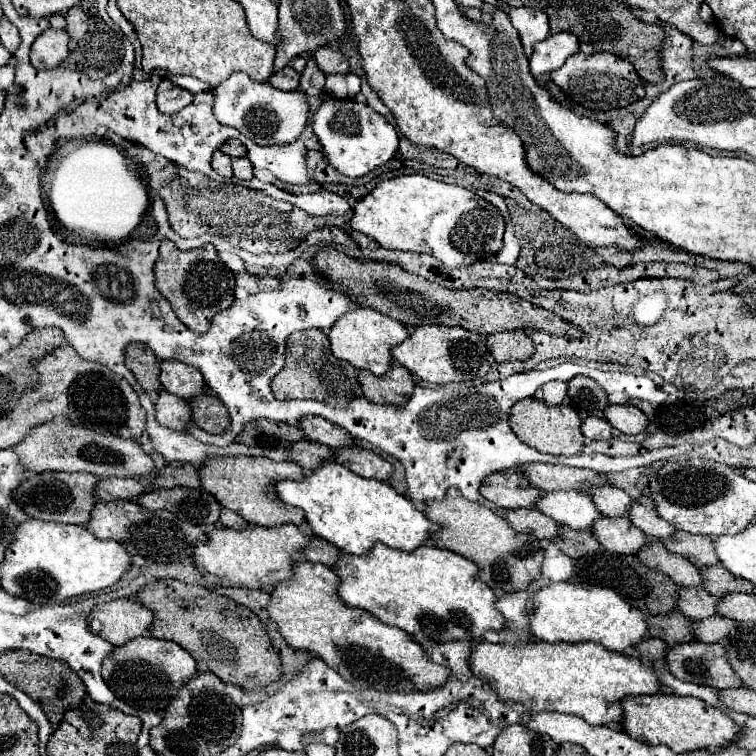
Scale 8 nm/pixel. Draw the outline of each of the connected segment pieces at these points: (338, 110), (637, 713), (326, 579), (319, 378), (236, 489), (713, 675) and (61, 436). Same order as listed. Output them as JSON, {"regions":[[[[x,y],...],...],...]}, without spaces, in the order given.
{"regions":[[[[324,99],[314,111],[310,125],[320,141],[326,163],[346,177],[362,177],[368,171],[390,161],[398,151],[396,129],[372,107],[354,99]]],[[[656,693],[652,697],[628,697],[624,701],[624,731],[630,737],[644,741],[648,745],[668,745],[674,753],[708,749],[708,747],[726,747],[738,739],[740,727],[720,709],[712,707],[696,697],[680,697],[680,695],[664,695]]],[[[298,561],[294,565],[294,579],[274,587],[268,613],[292,649],[302,649],[324,659],[348,683],[360,689],[410,693],[434,691],[436,685],[446,683],[450,677],[448,667],[434,663],[412,635],[384,625],[364,609],[348,607],[338,597],[338,585],[340,579],[334,569]]],[[[318,329],[294,333],[288,339],[288,357],[286,357],[284,369],[272,381],[272,389],[274,389],[274,397],[280,401],[284,401],[284,399],[316,399],[316,401],[322,401],[336,409],[348,407],[348,403],[354,397],[362,395],[362,387],[356,379],[356,369],[350,363],[340,361],[332,355],[328,337],[324,333],[320,333]]],[[[212,457],[212,461],[206,461],[206,465],[200,469],[202,487],[208,493],[212,493],[222,507],[236,511],[248,523],[262,525],[262,527],[276,527],[284,523],[302,525],[306,521],[302,509],[282,503],[274,491],[276,481],[284,481],[284,479],[302,481],[304,477],[306,477],[306,471],[300,465],[292,461],[276,463],[266,457],[222,457],[222,459]]],[[[702,641],[682,643],[668,649],[666,661],[670,673],[682,681],[706,685],[716,691],[742,687],[722,645],[708,645]]],[[[56,417],[56,421],[38,425],[24,441],[16,447],[20,453],[20,461],[24,461],[26,469],[36,473],[44,471],[86,471],[96,477],[144,477],[154,473],[156,465],[140,447],[138,441],[128,441],[116,435],[104,435],[94,429],[82,429],[64,421],[64,417]]]]}

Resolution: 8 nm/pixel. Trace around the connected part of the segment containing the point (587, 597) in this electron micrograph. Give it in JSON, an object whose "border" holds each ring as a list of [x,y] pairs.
{"border":[[[554,583],[532,597],[530,627],[536,639],[546,643],[594,641],[610,651],[626,651],[646,637],[648,623],[640,609],[626,603],[608,587],[588,583]]]}

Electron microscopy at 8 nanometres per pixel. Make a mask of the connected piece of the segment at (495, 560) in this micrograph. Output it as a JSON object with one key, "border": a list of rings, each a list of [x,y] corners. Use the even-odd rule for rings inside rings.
{"border":[[[450,489],[444,501],[428,501],[424,515],[432,523],[440,525],[440,529],[430,537],[430,543],[474,561],[480,567],[480,579],[492,589],[500,589],[500,595],[524,591],[540,577],[540,565],[544,559],[540,541],[526,533],[516,533],[504,517],[488,507],[464,499],[456,489]]]}

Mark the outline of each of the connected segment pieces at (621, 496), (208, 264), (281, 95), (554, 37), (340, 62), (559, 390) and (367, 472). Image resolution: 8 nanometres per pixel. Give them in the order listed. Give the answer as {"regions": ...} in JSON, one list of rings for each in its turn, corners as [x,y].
{"regions":[[[[604,485],[604,489],[592,489],[590,497],[592,501],[596,501],[596,507],[606,517],[628,517],[628,509],[634,501],[628,493],[610,485]]],[[[162,241],[160,257],[154,267],[156,289],[170,301],[176,317],[194,333],[206,333],[212,317],[228,309],[234,301],[234,273],[220,261],[214,245],[194,251],[180,251],[172,241]]],[[[232,73],[222,85],[214,89],[214,117],[222,125],[238,129],[244,137],[258,145],[274,145],[296,141],[308,121],[306,95],[300,91],[280,91],[270,83],[252,81],[246,73]]],[[[552,33],[548,35],[544,41],[534,45],[530,59],[530,73],[542,75],[542,73],[550,73],[554,69],[560,69],[564,65],[564,61],[578,53],[578,39],[572,33]]],[[[320,47],[314,51],[314,59],[320,67],[320,71],[324,75],[330,75],[330,73],[348,73],[348,61],[346,57],[332,49],[332,47]]],[[[550,381],[550,383],[546,383],[542,387],[542,391],[544,391],[544,397],[542,399],[548,405],[558,405],[566,397],[566,383],[562,383],[562,381]]],[[[358,445],[356,447],[348,447],[348,449],[338,449],[338,451],[334,451],[334,455],[336,455],[336,461],[340,465],[344,465],[350,471],[358,473],[360,477],[388,481],[392,471],[394,471],[392,463],[388,463],[386,459],[382,459],[374,451],[362,449]]]]}

